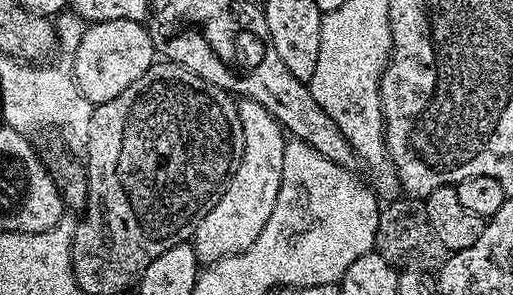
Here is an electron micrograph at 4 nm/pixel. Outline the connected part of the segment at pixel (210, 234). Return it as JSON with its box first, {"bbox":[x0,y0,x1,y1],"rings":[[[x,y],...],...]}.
{"bbox":[193,98,288,265],"rings":[[[244,98],[238,100],[238,105],[243,152],[237,173],[227,180],[213,209],[201,217],[193,236],[195,255],[203,265],[230,259],[249,249],[249,245],[261,237],[261,229],[265,229],[265,221],[269,221],[273,214],[273,205],[277,205],[277,193],[281,189],[285,149],[288,145],[283,128],[269,113],[269,109],[265,109],[265,105],[257,105],[257,101]]]}

